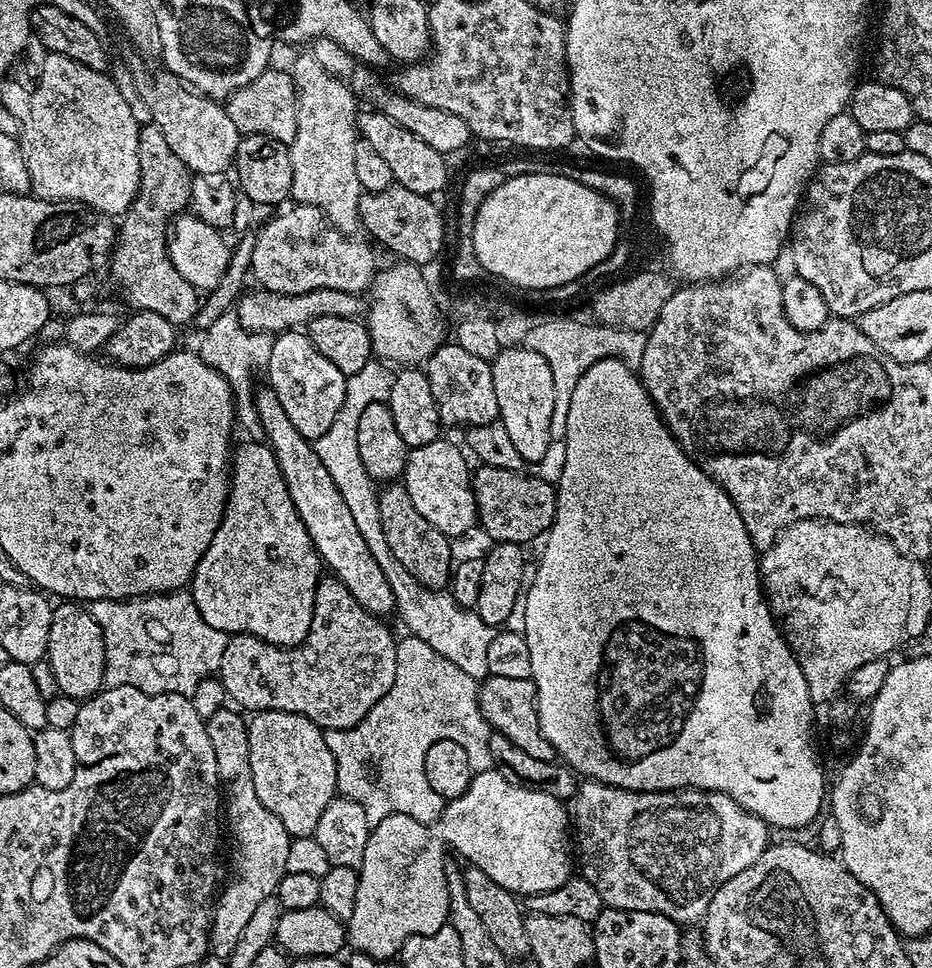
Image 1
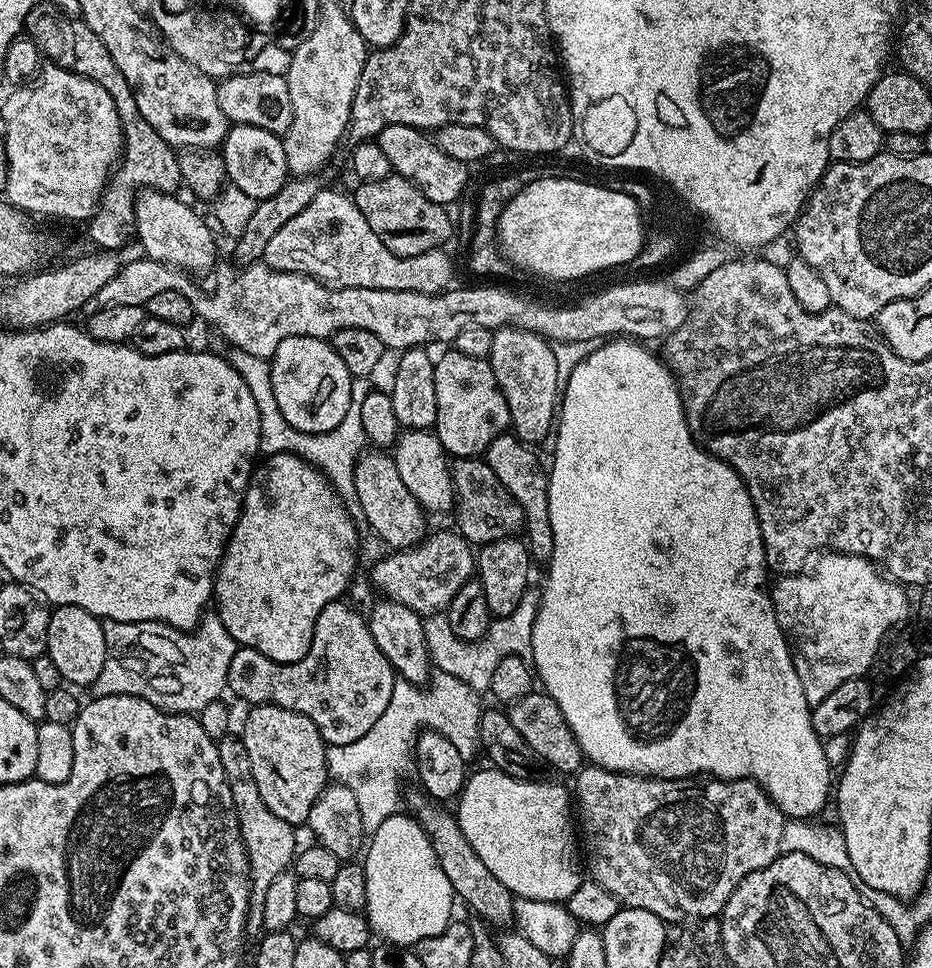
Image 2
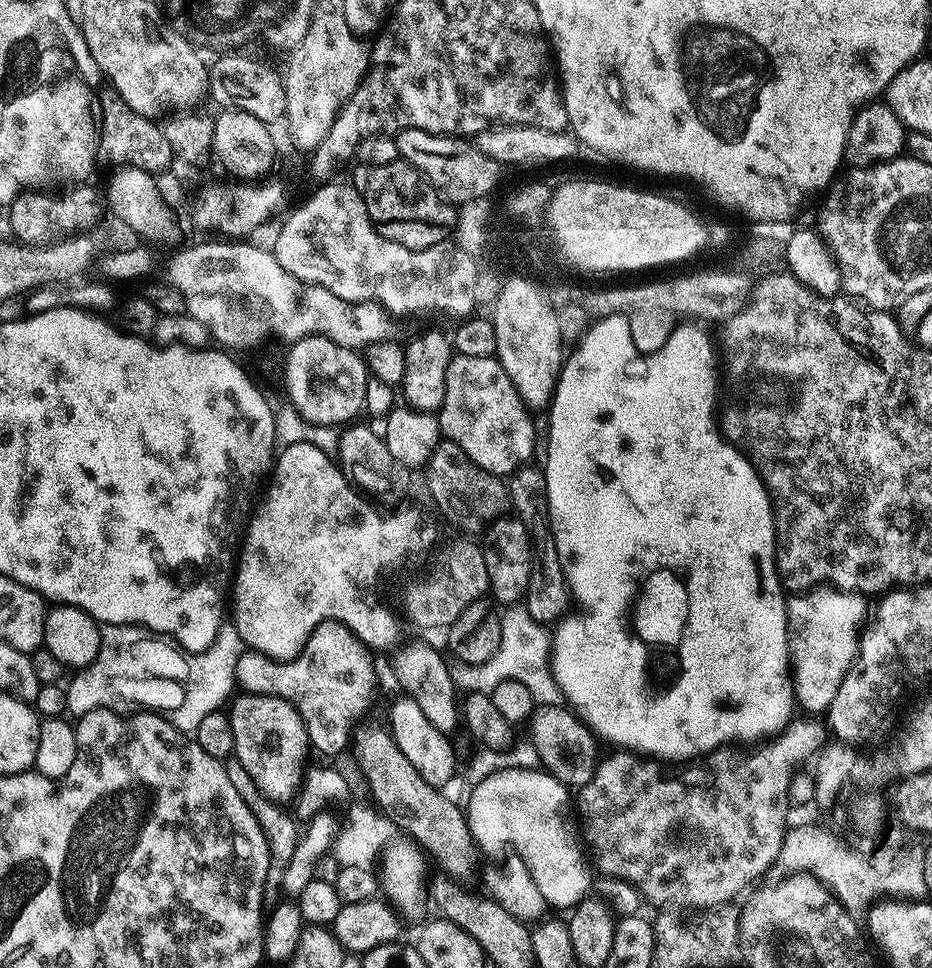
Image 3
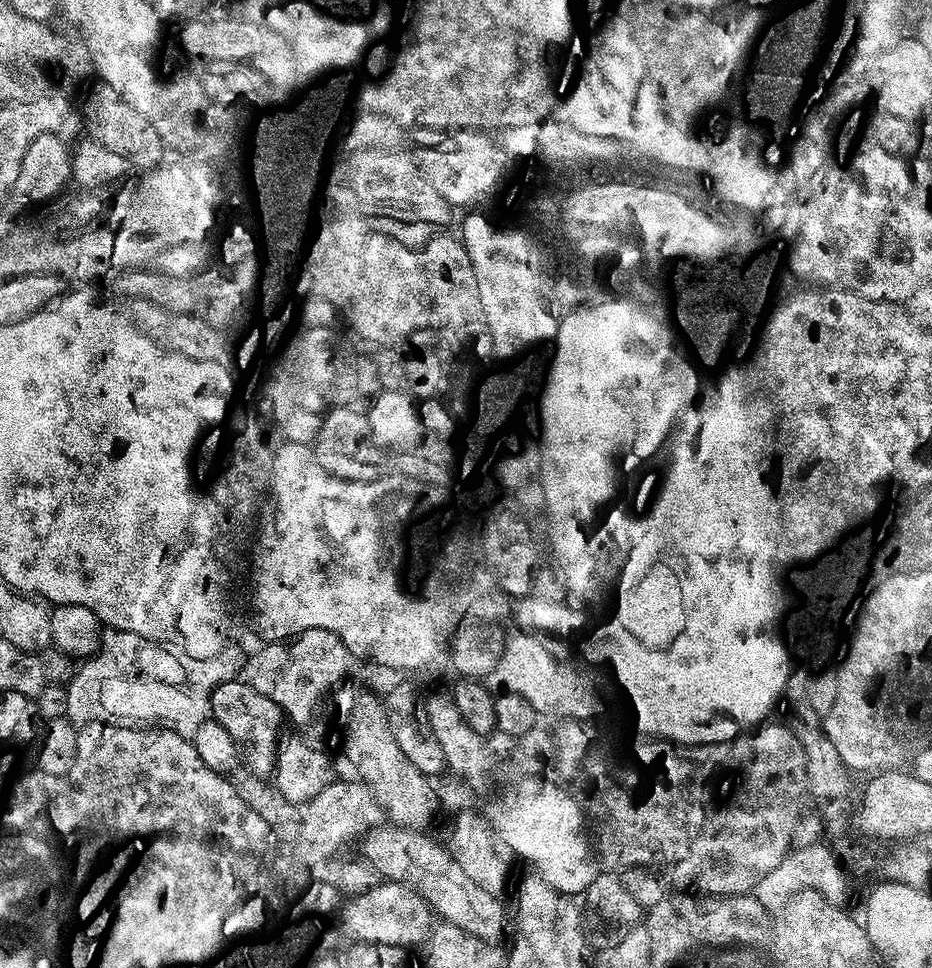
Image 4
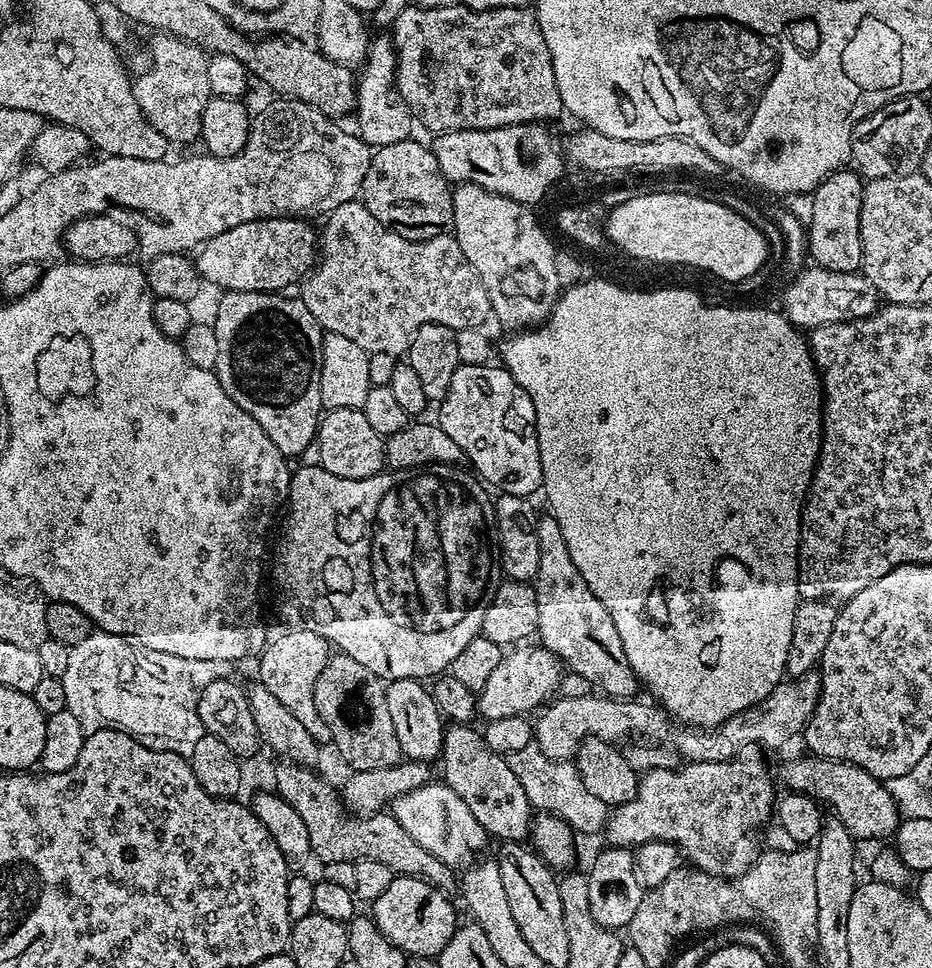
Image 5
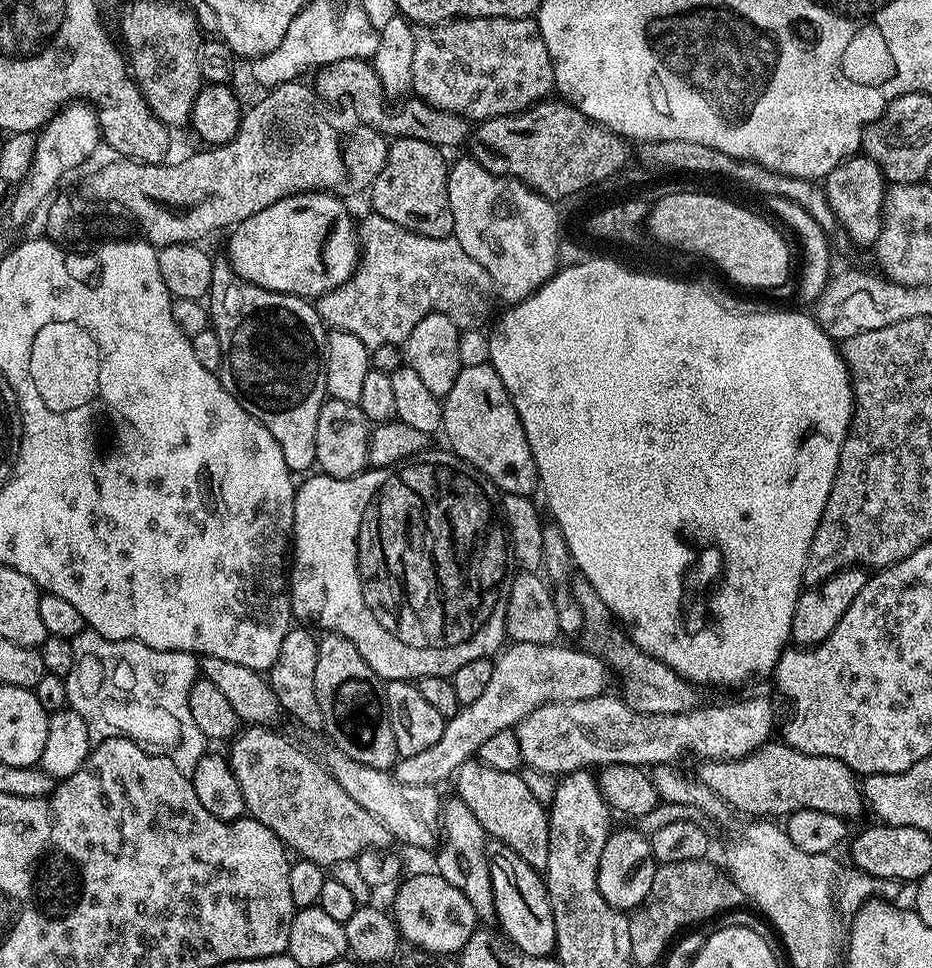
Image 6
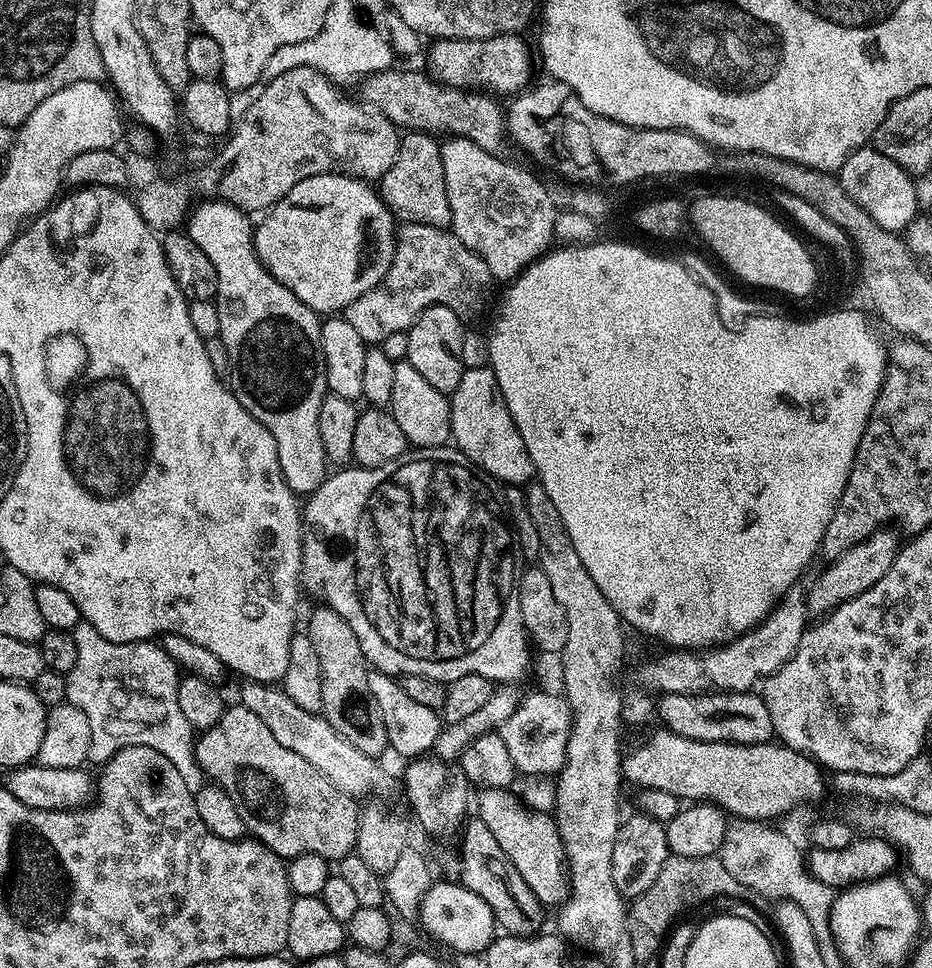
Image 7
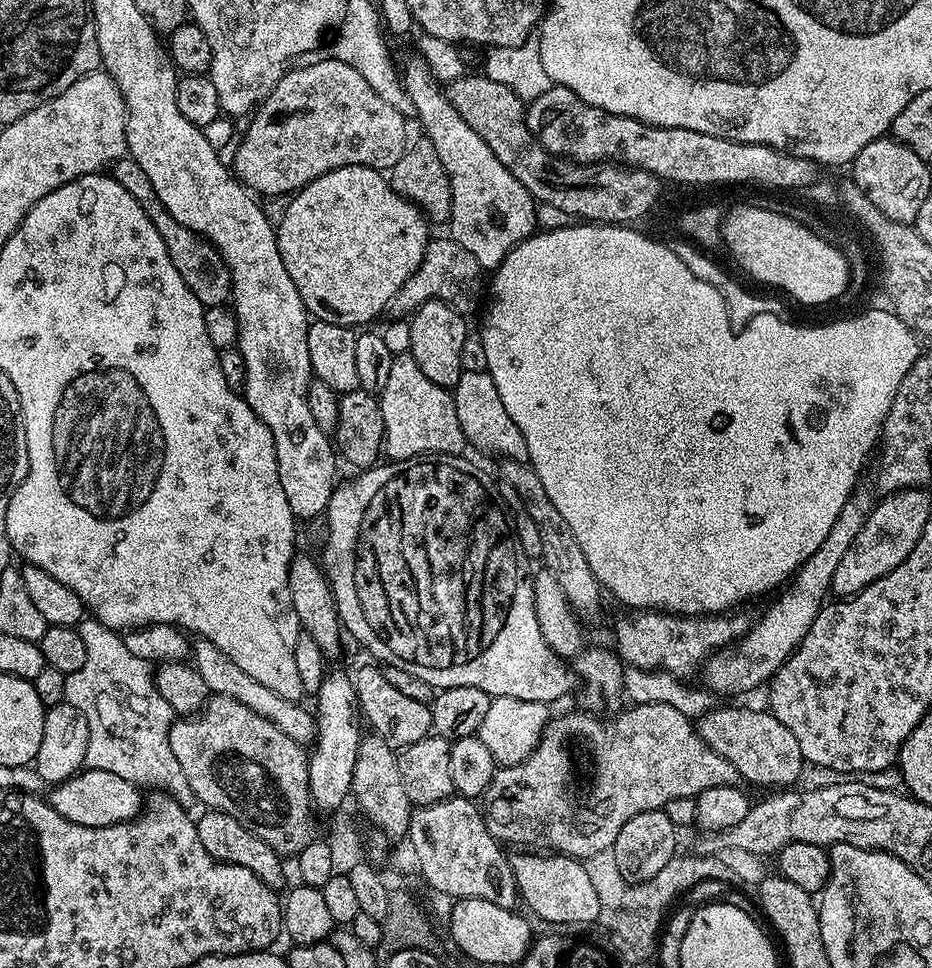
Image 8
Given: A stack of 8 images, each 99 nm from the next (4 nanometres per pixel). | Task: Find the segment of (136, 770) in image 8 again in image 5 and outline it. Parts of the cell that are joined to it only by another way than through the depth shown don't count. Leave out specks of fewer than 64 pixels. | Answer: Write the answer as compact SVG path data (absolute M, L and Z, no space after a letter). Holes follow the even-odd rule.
M93 630L82 642L71 645L70 662L62 677L66 686L66 711L74 714L85 734L97 732L99 728L118 728L137 738L153 736L165 740L167 747L180 756L191 757L198 738L206 733L198 718L198 698L210 682L225 679L234 668L230 660L195 660L178 658L178 654L166 654L162 650L150 650L129 637L113 632Z

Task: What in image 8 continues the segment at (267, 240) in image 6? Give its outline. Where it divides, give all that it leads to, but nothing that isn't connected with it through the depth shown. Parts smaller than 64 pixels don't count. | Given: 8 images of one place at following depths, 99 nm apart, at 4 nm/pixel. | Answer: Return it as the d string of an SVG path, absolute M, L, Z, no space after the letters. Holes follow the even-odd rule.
M365 164L342 166L338 170L330 170L326 174L311 180L305 188L301 188L299 192L295 193L288 202L289 204L284 208L284 217L281 218L280 224L278 220L275 225L276 241L278 242L278 254L282 254L282 266L286 266L286 274L290 274L294 286L298 286L298 294L302 298L304 307L318 320L334 322L335 324L347 324L349 326L357 326L356 324L364 324L360 326L371 325L368 323L391 300L393 303L399 297L402 286L416 273L418 266L424 260L424 253L428 251L428 241L430 239L430 233L428 233L430 224L424 213L415 204L411 204L406 197L399 196L395 192L389 177L383 171L367 168Z

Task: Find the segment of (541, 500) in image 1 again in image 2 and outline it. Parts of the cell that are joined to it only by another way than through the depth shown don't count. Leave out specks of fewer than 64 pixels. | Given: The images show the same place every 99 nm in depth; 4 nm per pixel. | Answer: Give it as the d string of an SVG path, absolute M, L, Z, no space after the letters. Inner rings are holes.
M462 456L451 461L452 498L454 501L455 531L473 546L483 546L507 536L516 536L524 527L522 506L512 497L510 490L498 482L498 474L475 456Z

